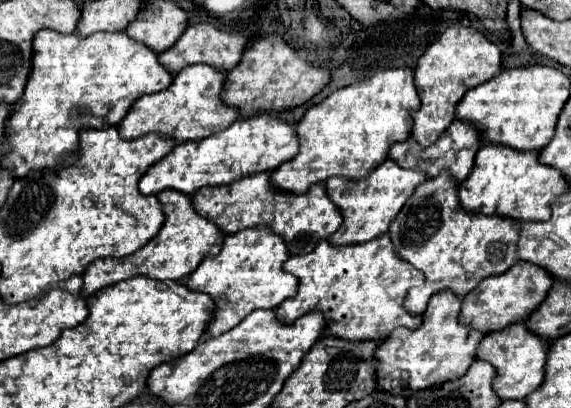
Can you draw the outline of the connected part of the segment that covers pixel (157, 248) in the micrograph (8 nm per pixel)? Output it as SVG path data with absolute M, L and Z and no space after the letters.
M164 190L156 198L164 212L162 230L146 246L142 246L138 252L134 252L126 258L106 258L106 260L94 262L82 276L82 280L84 280L82 296L84 298L98 292L104 286L110 286L114 282L120 282L120 280L126 280L126 278L132 278L138 274L154 278L154 280L180 280L180 278L188 276L190 272L194 272L206 256L216 256L220 252L224 234L216 228L216 224L212 220L202 218L194 210L190 196L186 196L182 192L174 192L174 190Z

